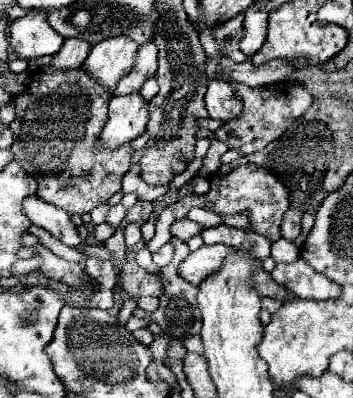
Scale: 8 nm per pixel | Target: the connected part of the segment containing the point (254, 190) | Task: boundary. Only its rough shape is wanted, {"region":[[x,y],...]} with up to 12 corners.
{"region":[[232,169],[206,195],[174,207],[214,203],[216,213],[244,213],[252,229],[274,243],[290,207],[284,183],[268,169]]}

